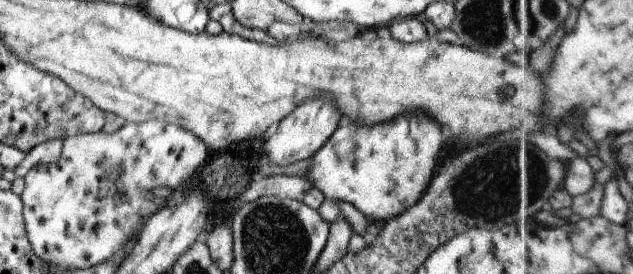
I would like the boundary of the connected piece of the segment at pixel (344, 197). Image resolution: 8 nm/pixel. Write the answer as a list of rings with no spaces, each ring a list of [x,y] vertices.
[[[424,114],[404,116],[388,126],[374,126],[372,130],[368,130],[368,126],[356,126],[348,118],[340,122],[332,137],[311,157],[312,162],[304,178],[308,178],[325,198],[350,203],[369,221],[383,224],[414,206],[426,192],[436,170],[436,158],[442,152],[442,144],[444,137],[440,126]]]

